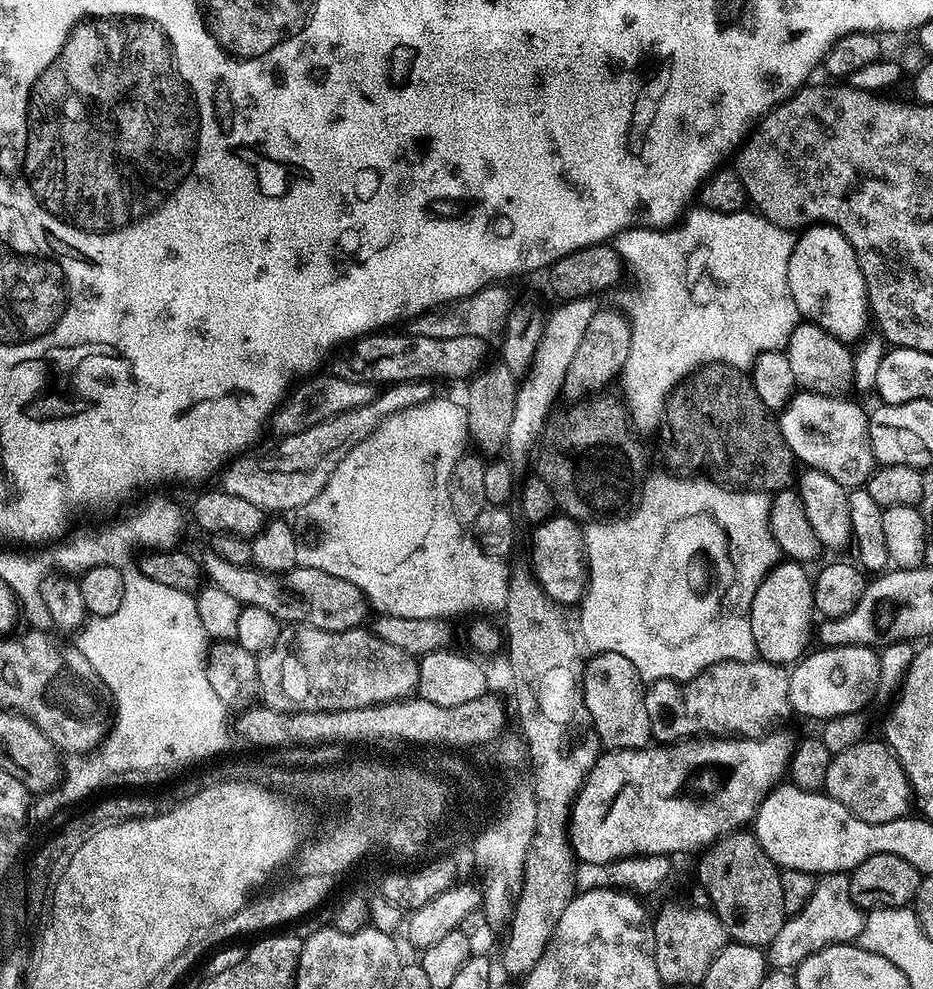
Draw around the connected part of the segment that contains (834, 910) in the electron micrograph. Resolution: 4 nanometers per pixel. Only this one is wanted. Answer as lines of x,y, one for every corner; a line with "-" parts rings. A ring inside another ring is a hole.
843,872
824,874
816,880
813,896
800,913
789,915
782,930
767,945
766,955
771,967
776,970
795,969
806,958
831,944
851,944
859,941
864,932
864,917
861,905
854,895
852,881

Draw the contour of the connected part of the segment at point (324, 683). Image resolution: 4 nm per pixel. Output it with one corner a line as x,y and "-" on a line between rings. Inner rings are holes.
293,624
281,627
278,642
274,642
268,652
256,656
256,681
260,687
259,699
276,712
358,710
371,704
389,704
392,700
411,697
418,682
418,660
398,650
398,646
382,642
362,626
331,633
310,625

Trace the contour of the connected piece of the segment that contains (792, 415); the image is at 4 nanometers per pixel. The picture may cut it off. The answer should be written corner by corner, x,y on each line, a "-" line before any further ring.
804,390
795,393
783,409
779,424
787,447
803,465
827,472
846,490
861,488
876,469
873,446
870,444
867,411
836,394

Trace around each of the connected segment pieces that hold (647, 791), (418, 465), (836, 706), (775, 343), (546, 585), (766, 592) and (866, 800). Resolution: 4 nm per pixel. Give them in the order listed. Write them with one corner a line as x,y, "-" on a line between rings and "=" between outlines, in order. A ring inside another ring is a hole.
698,738
675,746
660,746
664,748
649,746
608,750
597,756
570,805
567,836
575,859
587,866
611,864
624,857
668,856
672,852
690,851
698,844
697,837
676,834
676,820
672,820
672,812
664,816
668,796
672,796
672,792
676,792
676,784
684,780
684,768
692,768
692,764
704,763
704,760
748,756
748,760
740,760
740,764
744,764
748,772
756,772
756,788
760,788
760,792
771,792
780,778
776,776
789,771
790,760
787,755
776,756
775,746
762,739
-
664,820
668,820
666,827
-
656,832
668,834
656,836
=
433,398
425,404
419,404
414,408
407,408
398,414
384,420
367,436
330,474
326,486
318,493
313,500
304,508
299,509
294,516
294,531
296,534
296,563
301,568
313,568
314,570
325,571
326,574
335,576
335,578
345,579
352,583
363,596
369,605
372,604
377,609
377,613
394,618
426,618
427,620
439,620
449,618
458,612
480,612
476,614
488,614
484,612
503,613
508,605
510,598
510,588
512,582
510,571
504,565
505,561
498,556
492,556
484,552
471,535
466,533
465,525
460,524
459,519
455,517
454,510
451,509
450,494
448,493
448,483
450,482
451,471
454,470
455,463
465,455
466,448
464,443
469,443
468,434
468,414
463,407
460,408
452,400
439,400
=
855,644
850,647
820,648
805,655
792,669
790,680
790,702
797,715
816,718
826,722
831,718
855,714
864,710
871,696
877,693
878,681
882,677
882,658
873,648
-
824,658
854,658
854,674
848,674
848,666
838,666
838,662
826,662
=
692,206
685,211
682,219
675,226
667,228
627,228
614,238
614,249
622,258
626,268
632,271
632,280
636,283
636,293
632,300
625,302
623,311
630,317
632,327
632,345
626,358
622,378
626,380
626,388
622,390
623,397
629,405
665,403
666,397
679,385
681,380
691,376
697,368
706,364
728,364
732,368
748,370
759,355
764,351
784,352
790,342
791,332
798,323
798,313
794,306
794,298
790,294
788,267
790,254
796,245
793,233
786,228
780,228
774,222
760,215
755,210
720,213
703,206
=
556,514
539,523
530,540
532,574
548,599
557,605
577,605
587,587
586,557
581,525
567,516
=
780,562
775,568
771,568
766,578
758,586
754,594
754,602
750,610
750,630
754,634
754,642
759,659
768,660
772,664
792,666
797,663
809,651
808,639
814,636
814,609
812,607
812,581
813,577
803,563
=
864,738
850,748
833,755
826,772
825,795
840,802
860,821
871,825
900,820
912,806
912,788
904,768
884,741

